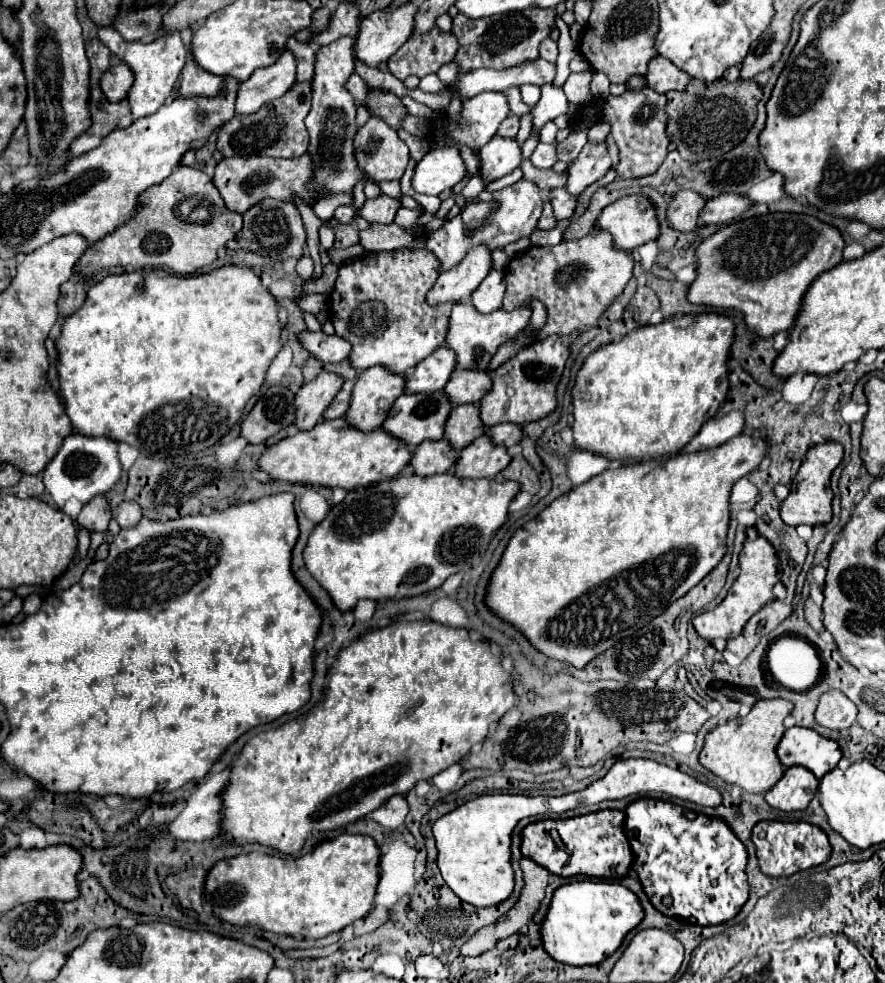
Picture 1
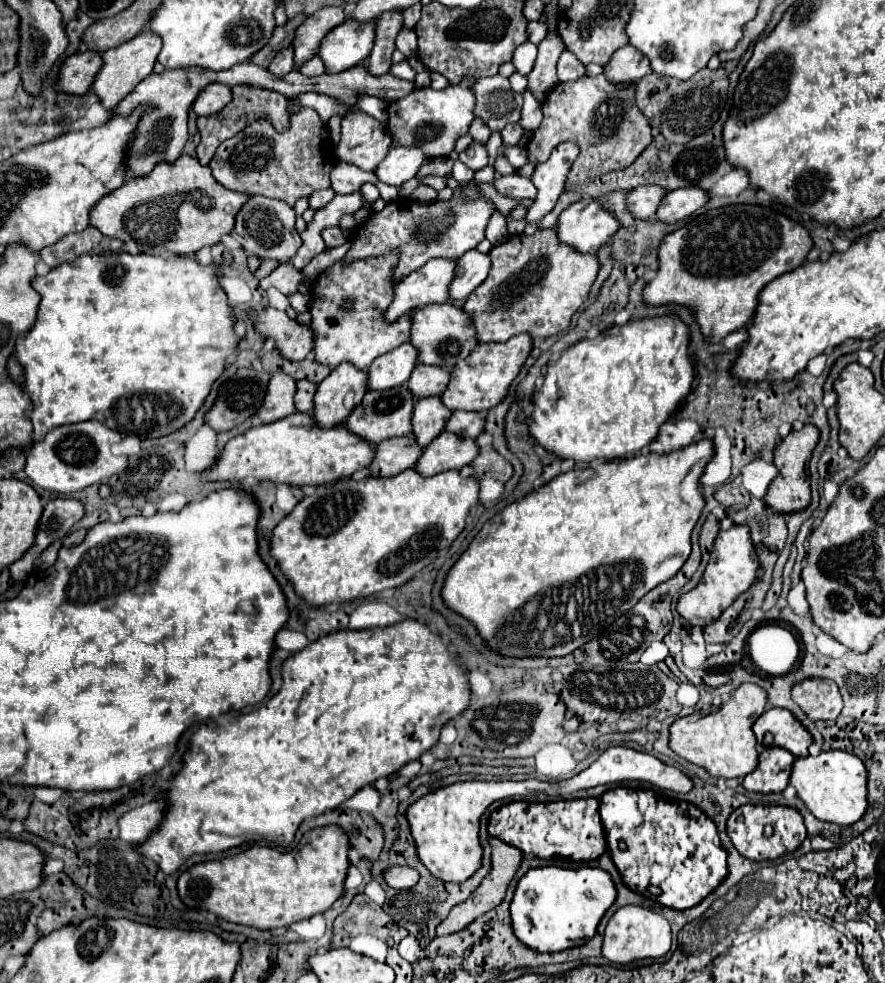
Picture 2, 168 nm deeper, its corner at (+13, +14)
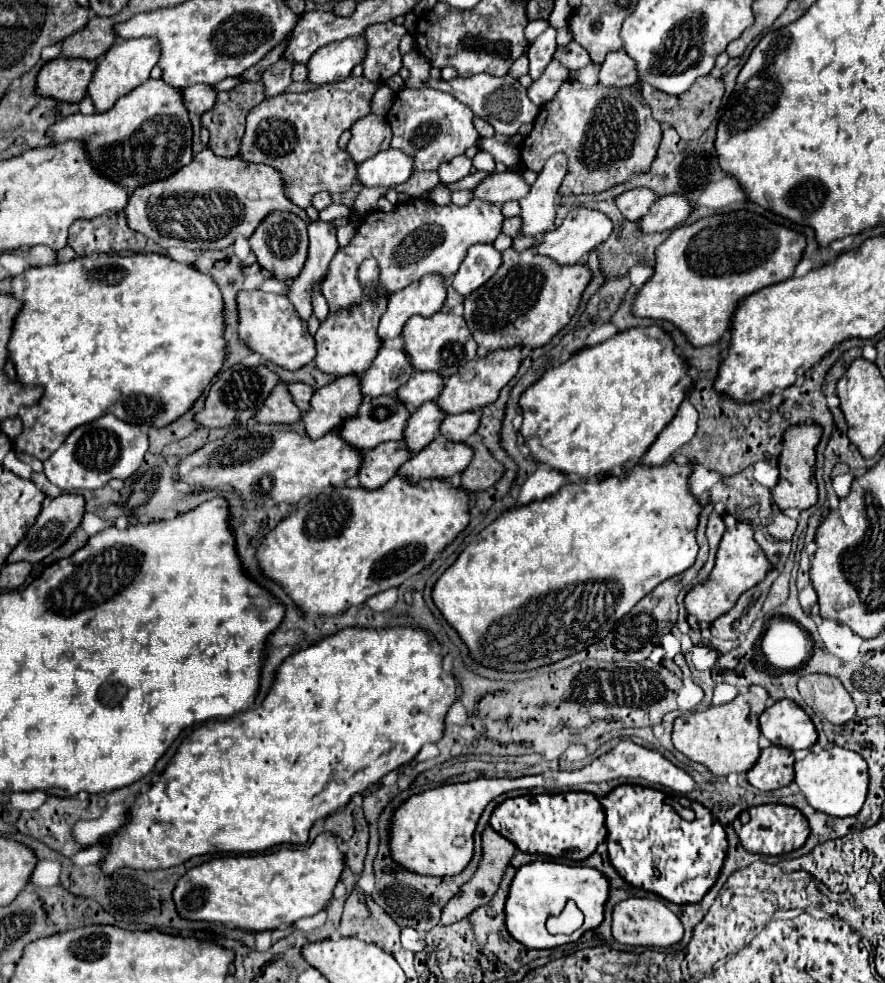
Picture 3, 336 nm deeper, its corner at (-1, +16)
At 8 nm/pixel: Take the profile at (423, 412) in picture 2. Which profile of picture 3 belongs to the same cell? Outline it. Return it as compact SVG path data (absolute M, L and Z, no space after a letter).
M428 402L416 408L404 430L406 446L412 452L424 450L440 432L440 424L444 422L444 418L446 418L446 412L436 402Z

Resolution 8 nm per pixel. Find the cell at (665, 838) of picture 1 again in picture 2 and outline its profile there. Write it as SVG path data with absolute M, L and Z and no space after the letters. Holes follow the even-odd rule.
M612 788L600 798L600 818L606 834L606 846L610 850L610 858L618 868L622 880L630 890L654 898L662 906L682 910L696 906L702 898L706 898L728 874L726 870L726 850L716 832L716 824L702 814L694 804L676 800L668 802L660 798L654 790L632 790L632 788ZM648 888L660 888L660 894L650 894Z

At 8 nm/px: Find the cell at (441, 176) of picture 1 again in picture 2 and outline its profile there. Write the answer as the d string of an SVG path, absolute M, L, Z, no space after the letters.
M390 148L386 158L376 166L374 174L380 182L400 188L404 182L416 176L424 160L426 160L426 154L422 154L422 150Z

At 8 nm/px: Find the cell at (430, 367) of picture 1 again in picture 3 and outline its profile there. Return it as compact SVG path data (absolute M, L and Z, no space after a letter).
M382 346L374 358L368 372L362 376L362 394L364 396L382 396L394 394L400 384L406 384L414 368L404 350L394 350Z

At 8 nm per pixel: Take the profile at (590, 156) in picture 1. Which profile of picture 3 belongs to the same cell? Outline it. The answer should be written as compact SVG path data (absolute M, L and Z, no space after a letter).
M554 154L538 174L538 180L532 184L532 190L526 198L520 200L522 206L522 234L538 236L546 228L554 226L558 190L568 174L568 158L564 154Z

